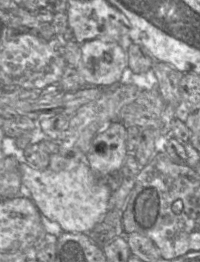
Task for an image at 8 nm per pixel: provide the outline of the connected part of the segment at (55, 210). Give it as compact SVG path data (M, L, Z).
M87 159L71 169L37 170L27 162L21 164L22 192L30 197L42 216L57 222L64 232L89 234L109 208L112 191L87 165Z

